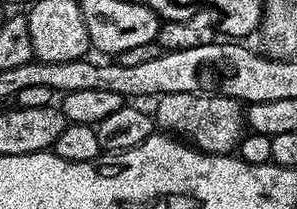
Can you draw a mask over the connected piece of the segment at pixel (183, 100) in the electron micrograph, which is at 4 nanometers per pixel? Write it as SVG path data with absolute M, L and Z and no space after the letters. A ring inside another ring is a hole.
M179 92L178 94L166 94L155 101L156 112L154 120L160 124L165 133L171 134L198 148L202 152L209 152L215 156L226 156L235 153L239 149L241 140L246 135L246 112L241 101L231 100L229 96L209 96L198 92Z

